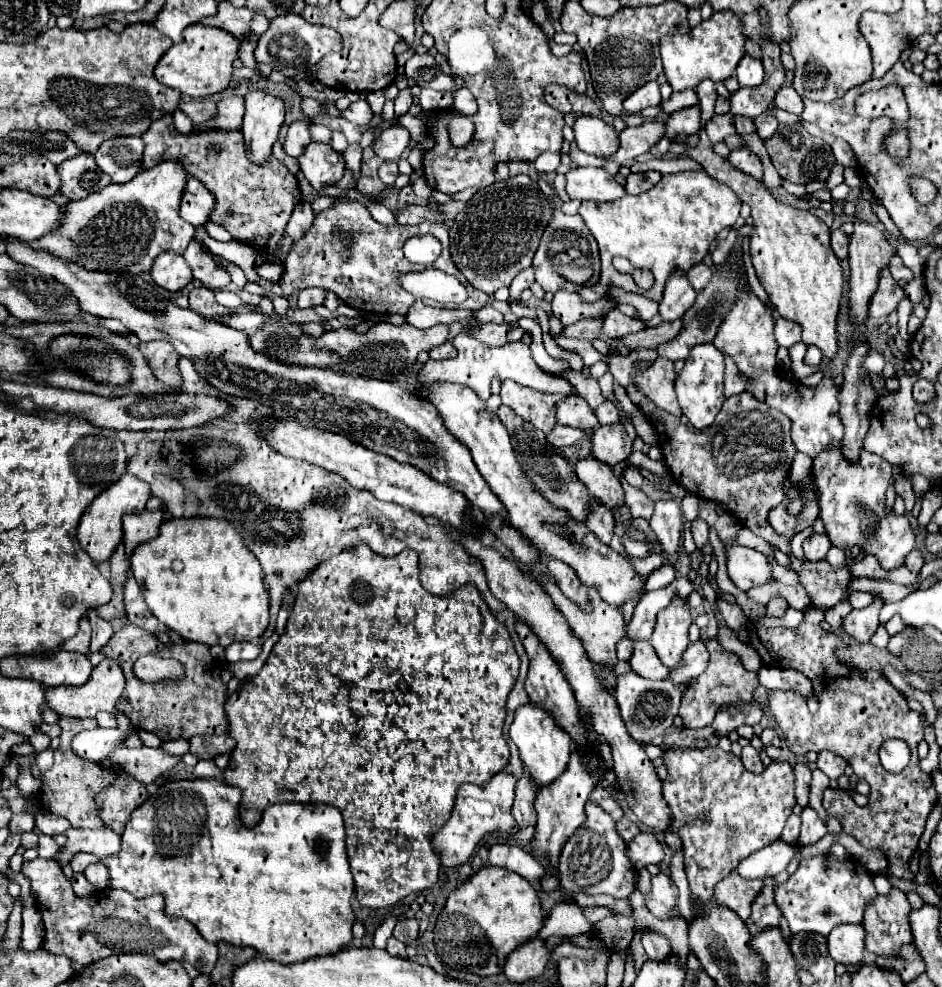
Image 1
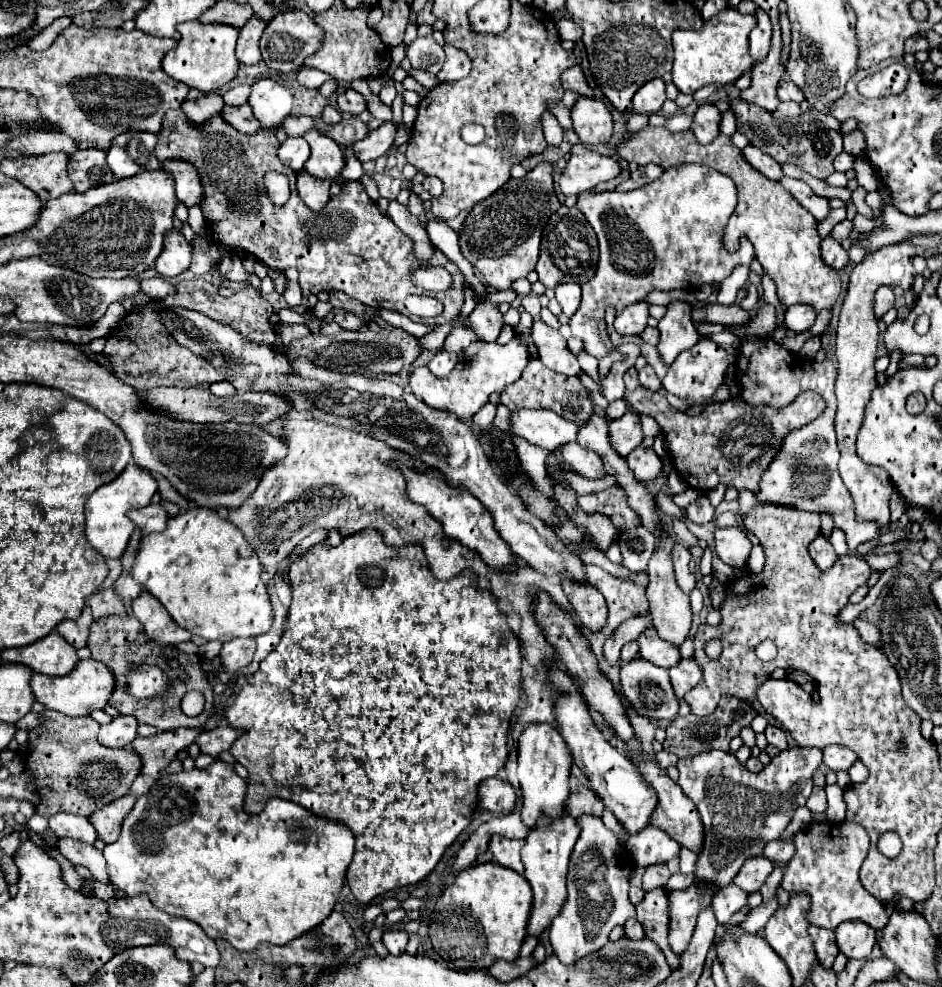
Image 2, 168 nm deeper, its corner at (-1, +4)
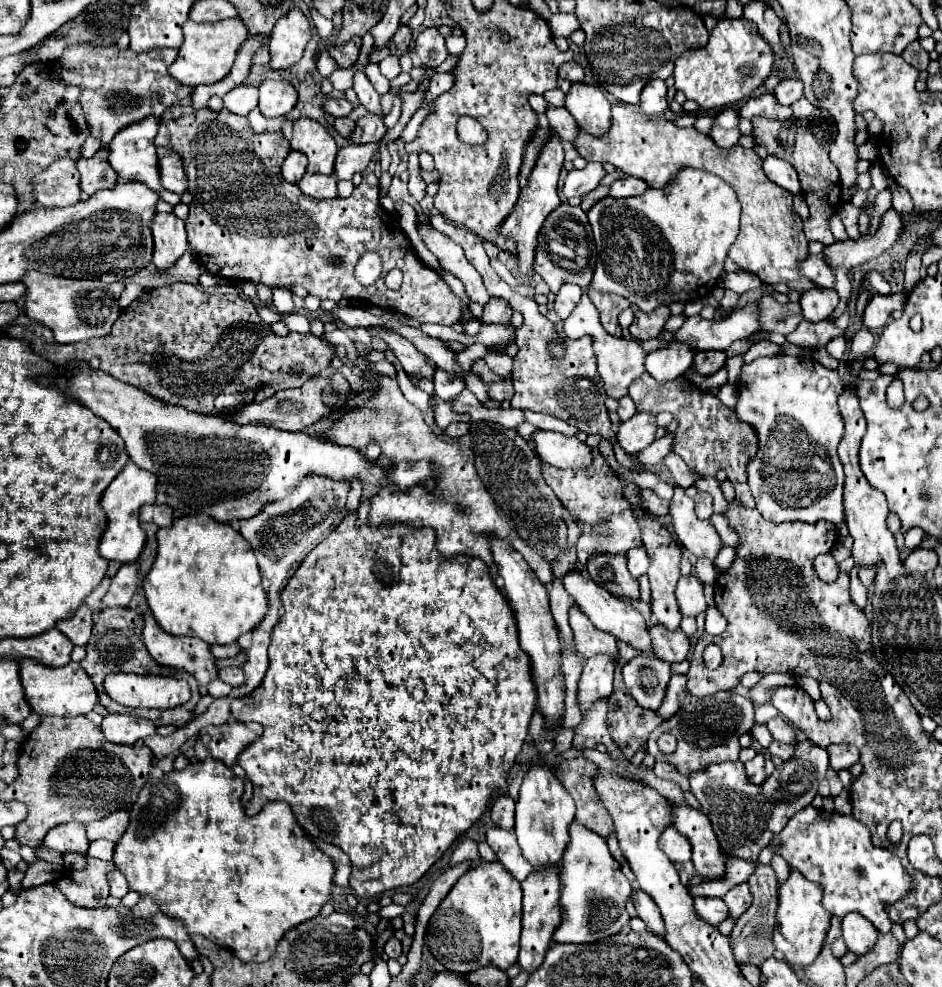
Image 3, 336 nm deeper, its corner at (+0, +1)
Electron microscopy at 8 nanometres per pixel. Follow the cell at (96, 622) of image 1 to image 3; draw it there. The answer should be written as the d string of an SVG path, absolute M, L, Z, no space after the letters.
M129 563L129 565L121 565L121 569L117 571L117 575L113 577L113 583L107 591L107 595L103 597L103 605L105 607L127 607L133 593L139 587L139 565L137 563Z

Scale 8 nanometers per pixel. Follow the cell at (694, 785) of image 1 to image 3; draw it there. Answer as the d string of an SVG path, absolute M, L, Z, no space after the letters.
M809 739L801 741L795 747L793 759L785 761L775 773L775 789L781 793L781 799L761 795L759 787L747 783L745 769L741 761L729 761L721 765L709 767L709 771L701 771L701 775L691 775L691 791L701 803L701 811L711 819L715 835L727 857L743 857L757 861L761 849L767 847L769 839L785 827L785 823L803 807L811 805L817 795L819 779L825 777L829 769L827 749L811 743Z

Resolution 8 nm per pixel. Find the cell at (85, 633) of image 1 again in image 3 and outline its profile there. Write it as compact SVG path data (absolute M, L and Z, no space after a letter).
M83 603L73 617L57 621L57 629L61 633L65 633L73 645L87 645L89 637L91 637L91 627L93 627L93 619L91 619L91 611L89 607Z

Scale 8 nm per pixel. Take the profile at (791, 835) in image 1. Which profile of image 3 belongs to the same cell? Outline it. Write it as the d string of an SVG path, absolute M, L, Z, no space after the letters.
M757 865L757 871L749 877L749 887L753 895L753 903L747 913L737 919L729 939L733 941L733 957L737 963L753 963L759 965L775 953L773 947L773 929L775 929L775 909L777 909L777 877L769 865Z

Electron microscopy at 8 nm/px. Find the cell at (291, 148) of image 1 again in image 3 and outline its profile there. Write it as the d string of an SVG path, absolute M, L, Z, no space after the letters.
M291 151L291 153L287 155L287 159L283 161L283 167L281 167L285 181L289 181L289 183L299 183L301 177L305 175L305 167L307 167L305 155L301 155L299 151Z

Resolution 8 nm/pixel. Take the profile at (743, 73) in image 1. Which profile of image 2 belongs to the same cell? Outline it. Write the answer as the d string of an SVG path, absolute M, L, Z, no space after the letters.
M764 10L756 12L756 28L750 32L750 56L754 58L754 62L764 60L770 48L770 36L772 36L772 26L770 26L770 18L766 16Z

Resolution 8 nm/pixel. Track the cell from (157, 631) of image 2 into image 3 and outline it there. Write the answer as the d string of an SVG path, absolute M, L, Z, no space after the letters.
M149 611L143 615L143 619L145 619L145 627L143 627L141 637L143 637L143 643L145 643L147 651L149 651L149 655L155 659L155 663L159 663L163 667L169 667L169 669L187 671L203 687L207 687L209 681L217 677L217 667L215 667L217 659L211 655L211 651L209 651L211 645L209 643L205 643L201 639L193 639L193 637L181 639L181 637L175 637L175 635L169 635L169 633L161 631L161 627L157 627L157 621L153 619L153 615Z

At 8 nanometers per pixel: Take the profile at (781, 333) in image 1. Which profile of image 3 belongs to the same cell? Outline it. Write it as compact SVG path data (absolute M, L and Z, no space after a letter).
M813 287L803 293L799 303L803 309L803 319L817 323L819 319L827 319L835 311L835 307L839 305L839 295L833 289Z

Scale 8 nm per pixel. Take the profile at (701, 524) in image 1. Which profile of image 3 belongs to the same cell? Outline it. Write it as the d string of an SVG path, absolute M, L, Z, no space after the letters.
M709 493L695 495L695 513L699 519L709 519L713 515L713 499Z

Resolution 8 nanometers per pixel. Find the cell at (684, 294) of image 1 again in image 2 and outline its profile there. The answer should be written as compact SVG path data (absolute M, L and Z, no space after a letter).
M676 300L666 306L666 314L658 322L658 330L660 330L658 352L664 360L664 364L668 364L668 366L674 362L674 358L682 350L692 348L700 338L698 330L692 324L690 312L692 312L692 308L688 302Z

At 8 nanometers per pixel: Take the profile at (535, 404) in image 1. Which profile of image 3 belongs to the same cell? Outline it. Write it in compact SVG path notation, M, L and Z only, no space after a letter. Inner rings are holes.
M441 215L431 217L431 225L465 249L467 259L481 273L487 291L499 291L499 295L505 301L509 301L511 307L515 307L519 313L523 313L525 321L523 321L521 329L515 333L519 353L515 357L515 365L513 365L513 373L511 373L511 381L513 381L513 387L515 387L515 395L511 399L511 405L515 409L531 409L531 411L537 411L537 413L549 413L557 419L569 421L571 425L575 425L579 431L583 431L587 435L601 435L601 437L607 437L609 441L615 443L617 441L615 439L615 429L609 421L609 413L607 413L607 407L605 407L607 393L603 389L601 377L597 375L597 359L595 359L595 353L593 353L593 339L591 337L567 339L567 337L559 335L555 325L545 315L539 313L537 303L533 299L523 297L517 291L513 291L491 269L489 257L483 249L483 243L475 233L471 233L463 227L451 225ZM557 339L563 339L561 341L565 345L563 357L553 357L549 353L549 345L557 343Z

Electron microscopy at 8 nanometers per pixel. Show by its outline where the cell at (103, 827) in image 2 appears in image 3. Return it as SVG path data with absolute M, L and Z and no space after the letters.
M125 809L111 813L99 821L93 821L87 825L87 839L109 839L109 841L119 841L121 835L129 827L129 813Z

